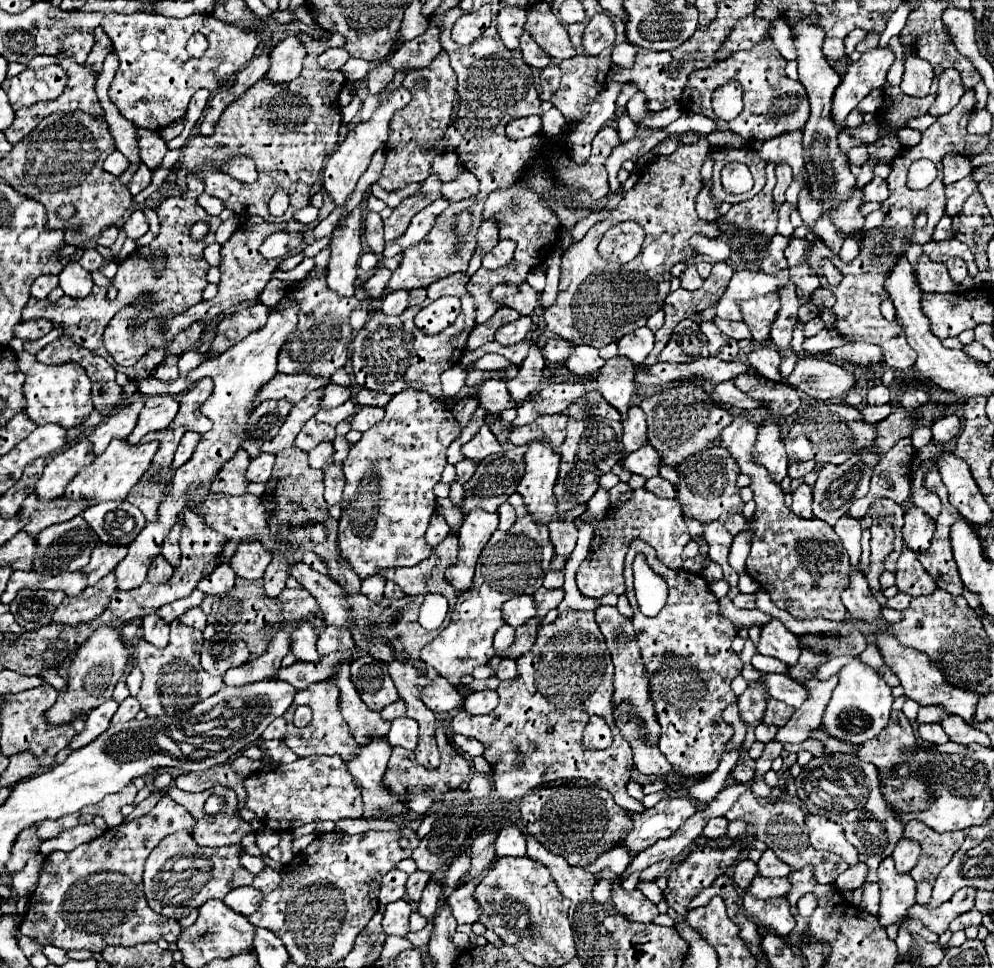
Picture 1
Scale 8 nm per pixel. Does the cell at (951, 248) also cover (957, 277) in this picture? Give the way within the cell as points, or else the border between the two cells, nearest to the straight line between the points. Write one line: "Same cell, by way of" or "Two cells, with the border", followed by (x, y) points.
Two cells, with the border (945, 263), (946, 261), (948, 261), (948, 259), (954, 259), (954, 257), (959, 257), (959, 259), (963, 259), (963, 261), (967, 263), (969, 275)

